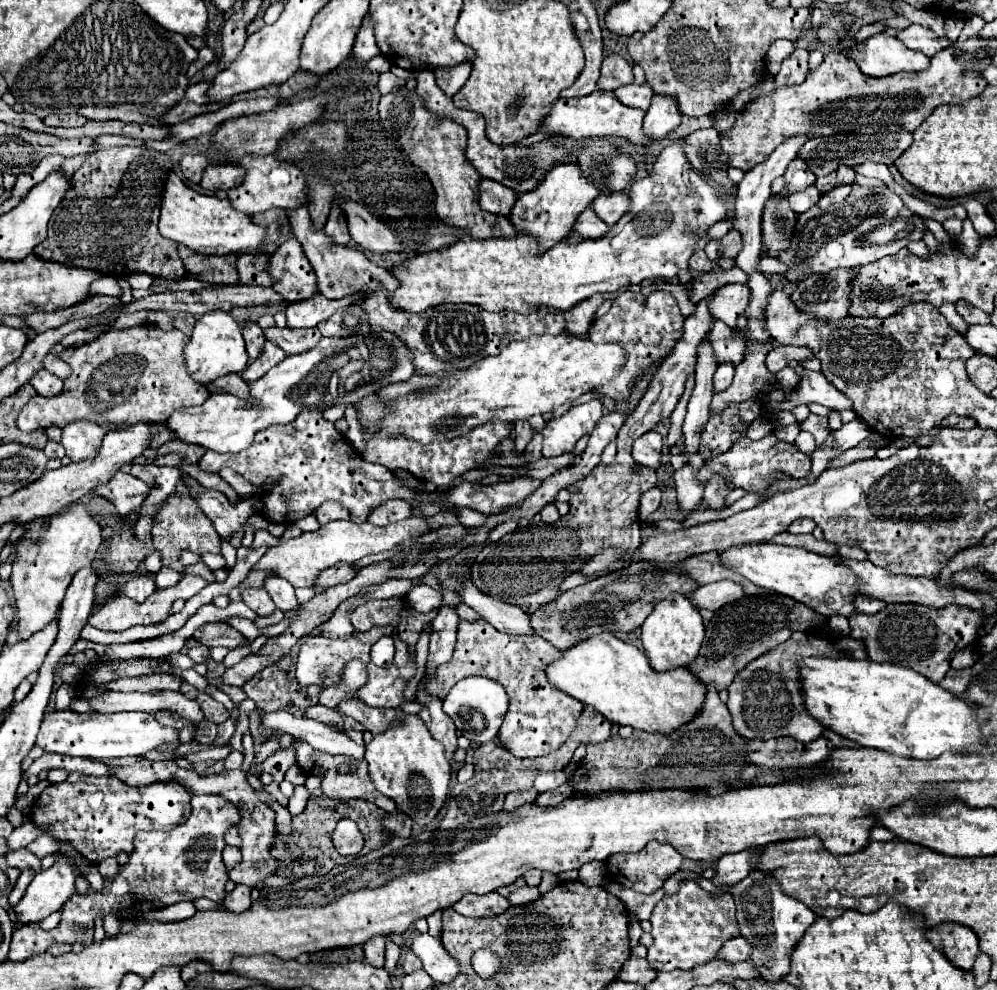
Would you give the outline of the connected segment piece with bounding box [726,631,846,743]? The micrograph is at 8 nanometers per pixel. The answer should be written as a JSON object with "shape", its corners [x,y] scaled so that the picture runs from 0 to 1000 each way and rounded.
{"shape":[[[798,637],[794,639],[794,643],[786,649],[786,652],[780,652],[774,660],[768,660],[764,664],[760,664],[758,668],[750,670],[738,684],[736,688],[732,690],[730,694],[730,718],[734,722],[734,732],[738,736],[738,740],[746,746],[778,746],[778,744],[798,744],[798,748],[804,748],[804,751],[810,751],[810,748],[816,748],[824,742],[826,734],[810,722],[808,714],[806,714],[806,708],[804,708],[804,694],[802,694],[802,686],[800,686],[800,674],[798,674],[798,668],[804,666],[804,664],[849,664],[849,660],[841,658],[835,649],[830,649],[828,645],[822,645],[821,642],[814,639],[806,639],[806,637]]]}

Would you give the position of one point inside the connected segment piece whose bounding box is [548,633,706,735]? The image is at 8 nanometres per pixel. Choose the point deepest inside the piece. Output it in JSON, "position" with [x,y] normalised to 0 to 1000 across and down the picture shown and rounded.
{"position":[616,684]}

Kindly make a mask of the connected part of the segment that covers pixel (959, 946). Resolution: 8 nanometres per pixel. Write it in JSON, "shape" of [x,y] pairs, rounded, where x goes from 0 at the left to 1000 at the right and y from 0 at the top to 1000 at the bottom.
{"shape":[[[959,932],[939,934],[933,940],[929,940],[929,946],[931,951],[935,951],[939,959],[943,959],[949,965],[949,969],[955,975],[967,981],[975,979],[983,963],[979,944],[973,938],[967,938],[965,934],[959,934]]]}

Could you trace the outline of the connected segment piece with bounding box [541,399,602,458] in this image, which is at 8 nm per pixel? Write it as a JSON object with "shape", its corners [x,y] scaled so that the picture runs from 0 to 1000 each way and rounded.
{"shape":[[[594,403],[586,409],[574,411],[564,421],[550,425],[543,435],[546,441],[544,461],[553,463],[570,458],[582,441],[586,441],[596,433],[602,421],[604,421],[604,407],[600,403]]]}

